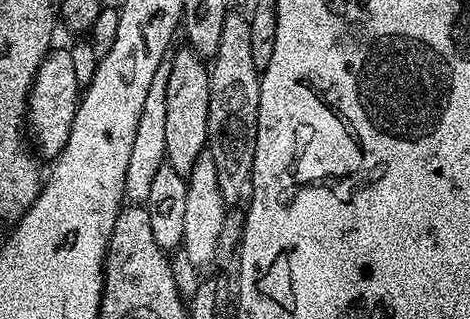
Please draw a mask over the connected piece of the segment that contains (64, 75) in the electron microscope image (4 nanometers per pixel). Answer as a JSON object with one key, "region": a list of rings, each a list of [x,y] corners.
{"region":[[[54,48],[45,56],[35,75],[27,110],[27,133],[42,158],[45,156],[49,157],[48,159],[56,159],[63,151],[67,135],[71,135],[71,123],[75,119],[77,102],[82,92],[83,86],[75,79],[74,65],[68,48]]]}

